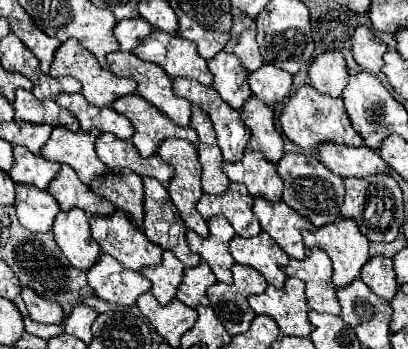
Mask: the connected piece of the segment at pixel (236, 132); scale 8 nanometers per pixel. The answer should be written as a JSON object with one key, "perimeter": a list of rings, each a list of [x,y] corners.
{"perimeter":[[[177,78],[173,80],[173,92],[181,98],[187,98],[191,104],[197,104],[209,114],[225,162],[241,160],[241,154],[245,152],[251,138],[249,128],[245,122],[241,122],[241,114],[233,110],[225,100],[221,100],[213,88],[205,88],[197,80]]]}

